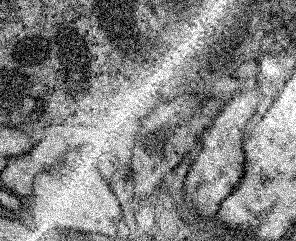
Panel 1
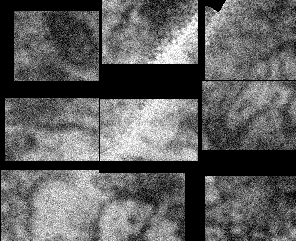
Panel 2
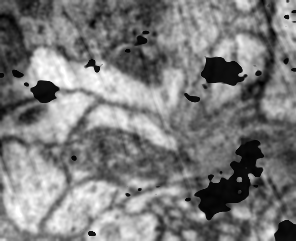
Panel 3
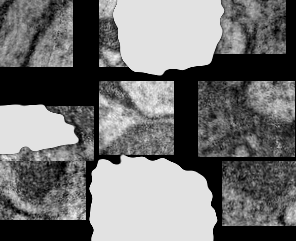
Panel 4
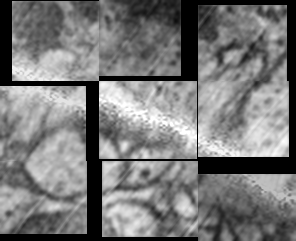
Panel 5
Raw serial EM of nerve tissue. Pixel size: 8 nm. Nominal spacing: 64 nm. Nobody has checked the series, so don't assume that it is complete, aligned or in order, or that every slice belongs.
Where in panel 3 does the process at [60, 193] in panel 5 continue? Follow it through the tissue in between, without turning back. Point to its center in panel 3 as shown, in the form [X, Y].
[31, 186]

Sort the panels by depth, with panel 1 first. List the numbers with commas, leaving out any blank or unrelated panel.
1, 4, 5, 2, 3

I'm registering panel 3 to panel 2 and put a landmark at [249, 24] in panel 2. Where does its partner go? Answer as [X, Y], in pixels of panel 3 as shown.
[204, 15]

